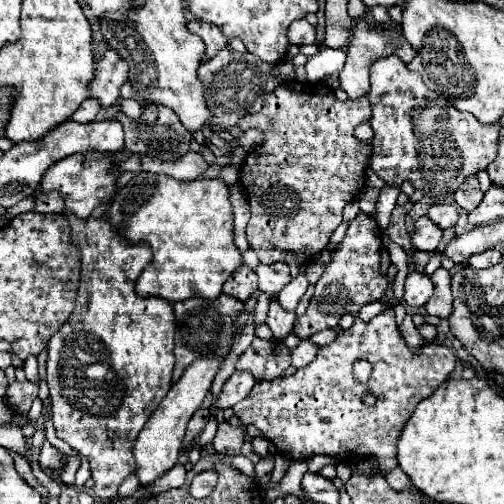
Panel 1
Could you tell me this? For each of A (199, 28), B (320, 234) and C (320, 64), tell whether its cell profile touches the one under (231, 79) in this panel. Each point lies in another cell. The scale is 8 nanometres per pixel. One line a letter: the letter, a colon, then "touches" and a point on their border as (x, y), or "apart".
A: touches (213, 55)
B: touches (260, 108)
C: apart

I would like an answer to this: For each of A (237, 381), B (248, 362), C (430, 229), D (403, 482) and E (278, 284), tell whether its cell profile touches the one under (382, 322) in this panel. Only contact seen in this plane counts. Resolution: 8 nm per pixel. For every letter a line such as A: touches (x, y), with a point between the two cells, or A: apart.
A: touches (245, 397)
B: touches (269, 380)
C: apart
D: touches (391, 471)
E: apart

